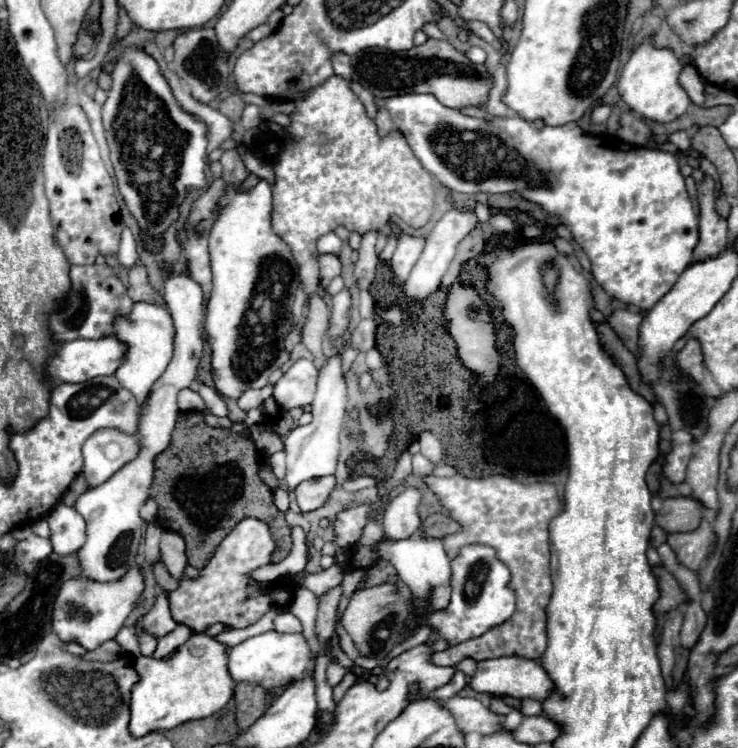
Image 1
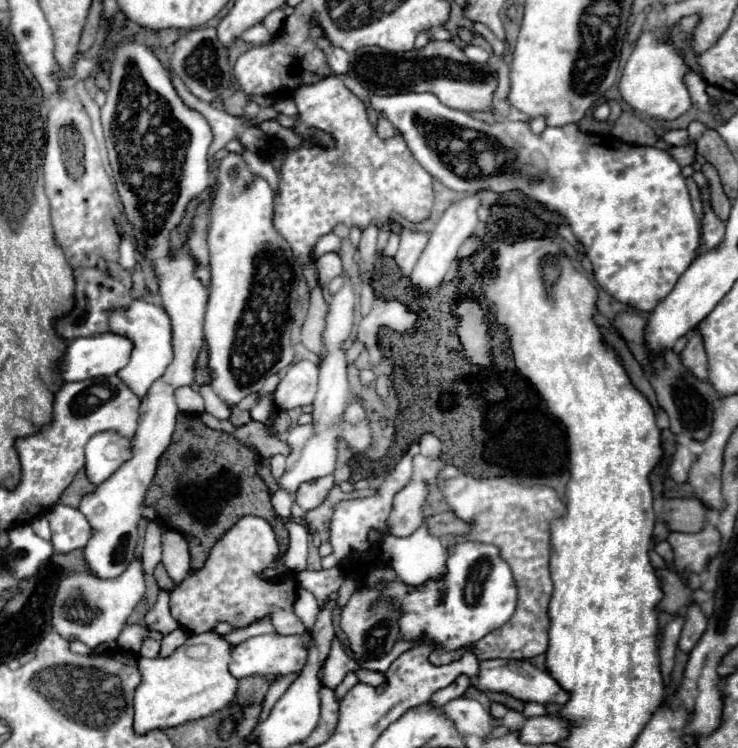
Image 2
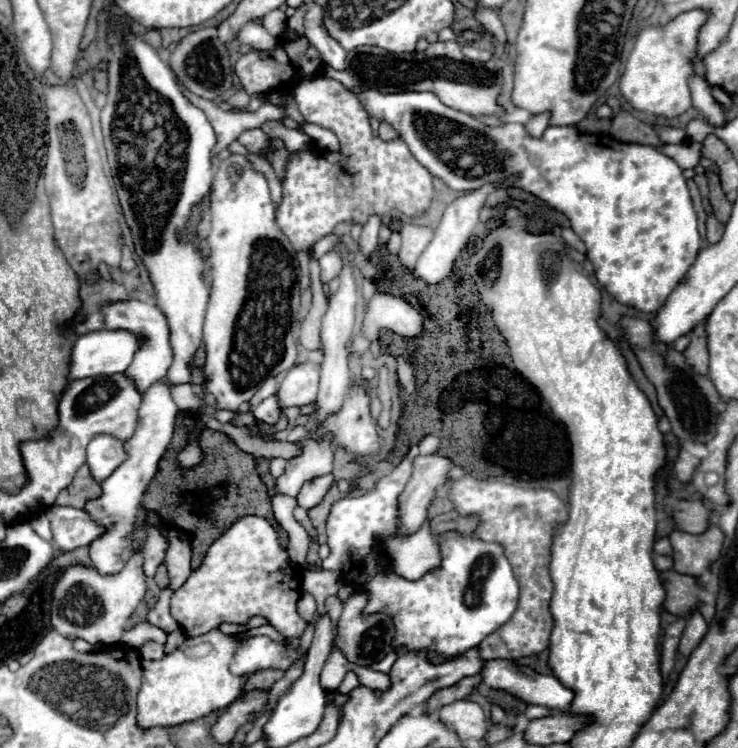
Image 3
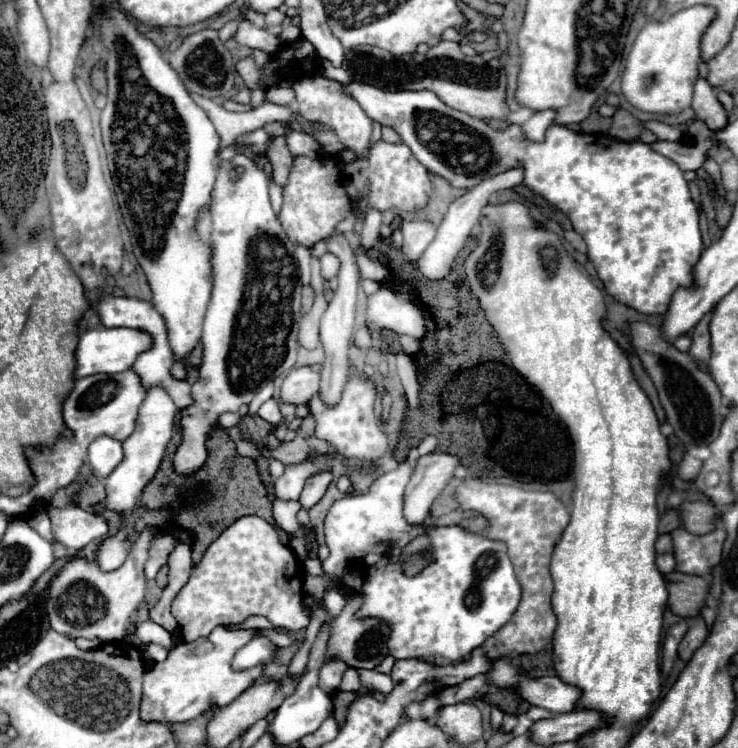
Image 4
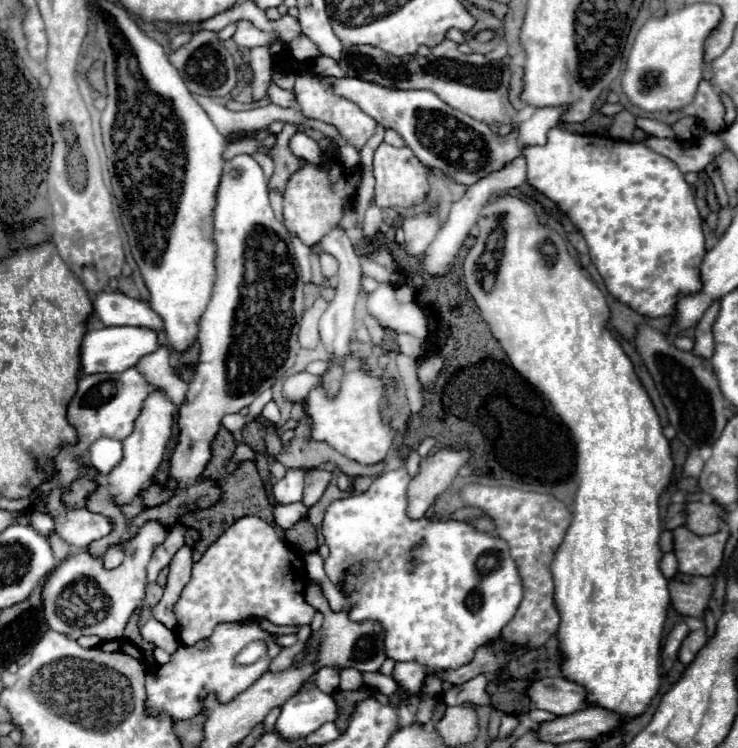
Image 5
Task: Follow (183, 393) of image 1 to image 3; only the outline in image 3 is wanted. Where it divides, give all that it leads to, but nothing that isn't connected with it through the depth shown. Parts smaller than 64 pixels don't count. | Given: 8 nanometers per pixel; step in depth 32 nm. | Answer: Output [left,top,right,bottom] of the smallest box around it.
[170,383,204,412]

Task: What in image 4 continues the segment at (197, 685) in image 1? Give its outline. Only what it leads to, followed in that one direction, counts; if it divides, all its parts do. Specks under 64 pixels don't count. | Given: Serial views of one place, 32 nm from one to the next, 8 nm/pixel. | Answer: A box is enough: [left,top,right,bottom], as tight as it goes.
[140,626,264,724]

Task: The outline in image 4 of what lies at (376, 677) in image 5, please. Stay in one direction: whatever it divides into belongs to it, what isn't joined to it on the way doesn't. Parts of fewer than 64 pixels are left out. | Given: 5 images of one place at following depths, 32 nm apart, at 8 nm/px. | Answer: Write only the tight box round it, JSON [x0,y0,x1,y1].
[358,670,394,694]

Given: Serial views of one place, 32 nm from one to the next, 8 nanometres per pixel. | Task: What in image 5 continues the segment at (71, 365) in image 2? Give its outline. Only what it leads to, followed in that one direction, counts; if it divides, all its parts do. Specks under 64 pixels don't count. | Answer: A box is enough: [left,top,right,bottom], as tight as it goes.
[80,326,160,376]

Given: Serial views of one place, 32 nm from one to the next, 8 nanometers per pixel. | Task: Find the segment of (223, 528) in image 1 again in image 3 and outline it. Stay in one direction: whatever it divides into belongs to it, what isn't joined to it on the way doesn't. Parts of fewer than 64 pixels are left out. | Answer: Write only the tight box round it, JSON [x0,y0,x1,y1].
[142,416,288,568]

